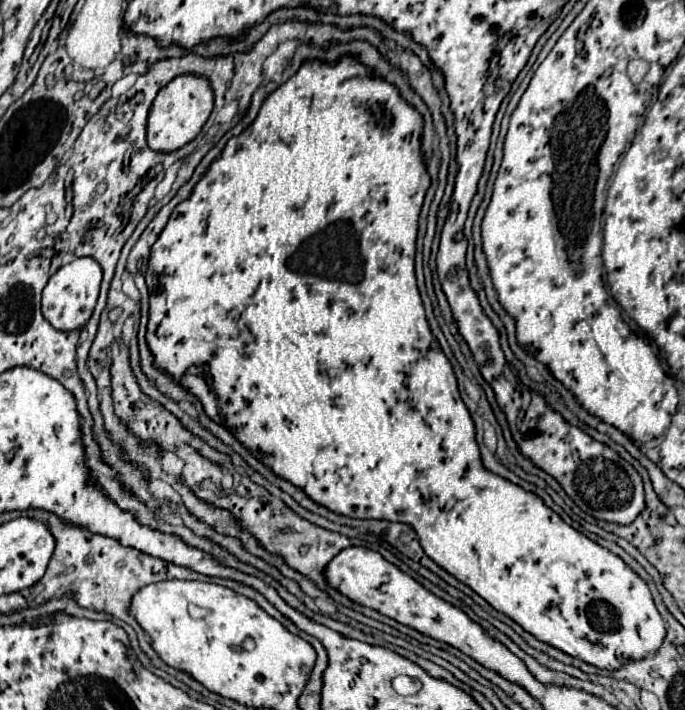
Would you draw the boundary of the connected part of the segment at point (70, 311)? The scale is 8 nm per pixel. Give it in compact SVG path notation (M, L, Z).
M75 258L73 262L61 266L47 282L47 286L43 288L43 298L41 298L41 310L43 316L51 322L53 328L57 330L77 330L81 328L97 302L99 296L99 284L101 284L101 268L93 258Z

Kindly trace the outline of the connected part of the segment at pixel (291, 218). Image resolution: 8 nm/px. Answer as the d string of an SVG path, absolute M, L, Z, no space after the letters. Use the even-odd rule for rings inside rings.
M345 54L333 66L321 60L303 60L301 68L263 100L253 124L227 142L221 156L211 162L207 172L195 184L191 196L175 206L167 226L151 246L149 278L155 288L149 284L149 322L145 340L153 354L153 366L169 374L179 386L193 394L213 422L225 426L271 472L301 488L311 500L341 516L389 520L413 526L421 548L435 564L467 584L495 610L515 620L525 632L581 662L617 670L629 660L641 660L649 652L657 652L665 638L665 622L653 604L649 586L619 556L573 530L547 508L539 496L489 472L481 462L471 414L461 400L453 366L429 328L415 280L419 212L431 186L425 154L421 150L421 132L423 116L401 98L393 84L377 76L369 66L359 62L357 56ZM345 104L361 104L361 170L345 170L345 166L351 164L347 152L353 150L351 140L347 144ZM237 144L241 146L239 150L235 150Z

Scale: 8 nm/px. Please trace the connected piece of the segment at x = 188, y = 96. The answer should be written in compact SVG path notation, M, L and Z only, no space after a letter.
M179 74L169 80L155 96L147 118L149 148L159 152L173 152L191 142L213 110L213 90L207 78L197 74Z

